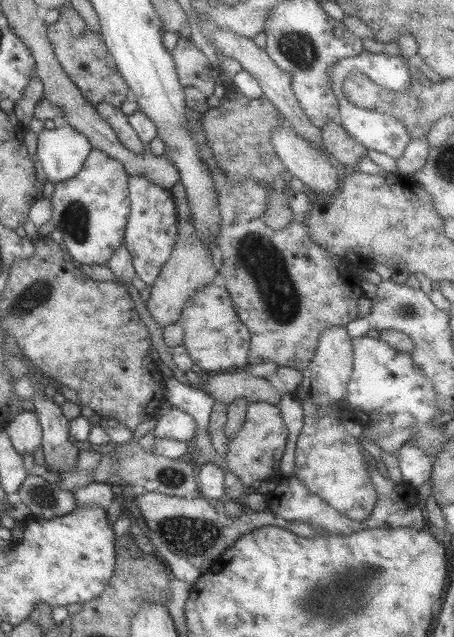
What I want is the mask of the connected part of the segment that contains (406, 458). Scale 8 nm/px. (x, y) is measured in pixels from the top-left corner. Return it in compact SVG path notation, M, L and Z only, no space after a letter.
M402 444L396 455L398 469L405 484L418 489L431 478L432 458L414 444Z

